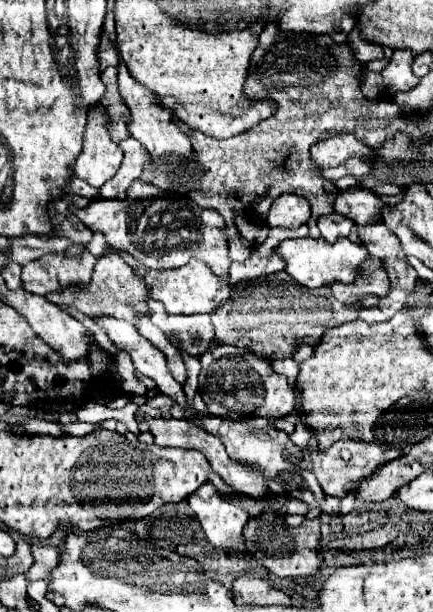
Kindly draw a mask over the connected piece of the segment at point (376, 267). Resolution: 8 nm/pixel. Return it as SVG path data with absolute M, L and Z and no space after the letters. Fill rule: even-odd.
M369 260L367 270L359 276L359 280L355 282L357 290L359 290L359 298L371 294L377 298L385 298L389 294L389 278L387 278L387 270L383 268L381 260Z

